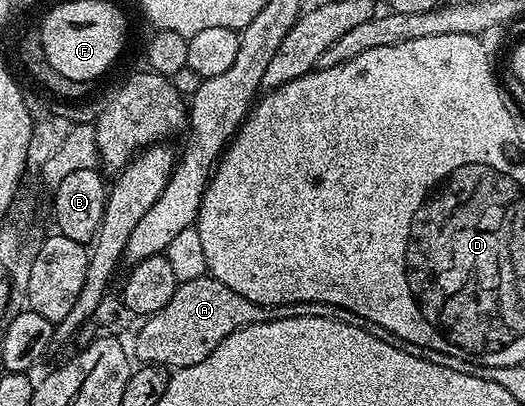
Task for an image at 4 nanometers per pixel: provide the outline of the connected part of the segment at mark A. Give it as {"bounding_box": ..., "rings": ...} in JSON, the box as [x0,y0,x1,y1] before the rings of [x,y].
{"bounding_box":[132,276,355,368],"rings":[[[205,276],[196,280],[188,280],[178,285],[176,292],[172,296],[172,300],[168,300],[168,304],[164,304],[164,308],[160,308],[160,312],[149,315],[143,321],[146,323],[139,328],[138,335],[134,338],[134,350],[132,346],[132,354],[139,363],[152,366],[177,368],[179,366],[200,364],[200,360],[212,356],[212,351],[216,348],[216,344],[220,344],[220,340],[232,336],[232,332],[236,332],[245,326],[251,326],[257,322],[269,322],[272,314],[276,318],[324,316],[325,318],[340,320],[341,322],[355,321],[354,314],[348,312],[348,308],[340,308],[332,304],[320,304],[319,302],[297,302],[296,304],[288,304],[287,306],[276,306],[271,310],[269,306],[261,306],[252,300],[244,300],[244,296],[240,296],[240,292],[232,292],[232,288],[228,288],[228,284],[220,284],[220,280]]]}

